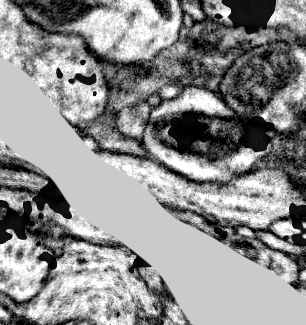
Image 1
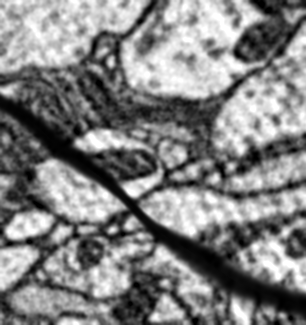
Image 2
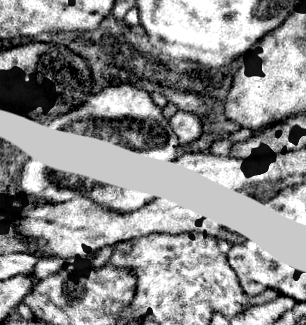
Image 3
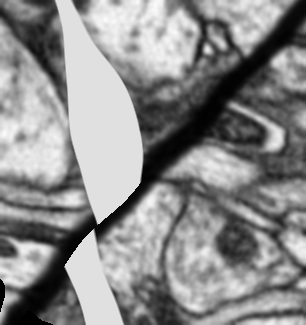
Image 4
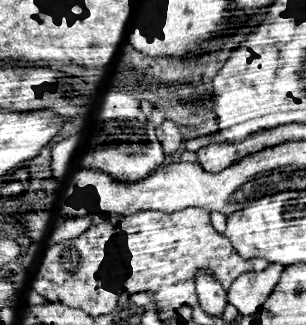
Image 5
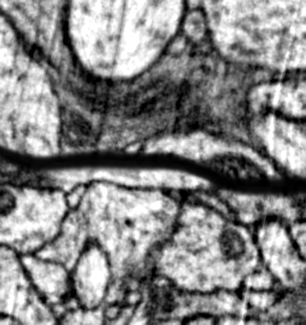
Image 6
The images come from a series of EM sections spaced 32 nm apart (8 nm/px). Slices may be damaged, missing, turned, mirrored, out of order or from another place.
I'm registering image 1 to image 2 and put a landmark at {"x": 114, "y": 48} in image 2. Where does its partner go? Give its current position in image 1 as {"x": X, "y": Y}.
{"x": 185, "y": 7}

